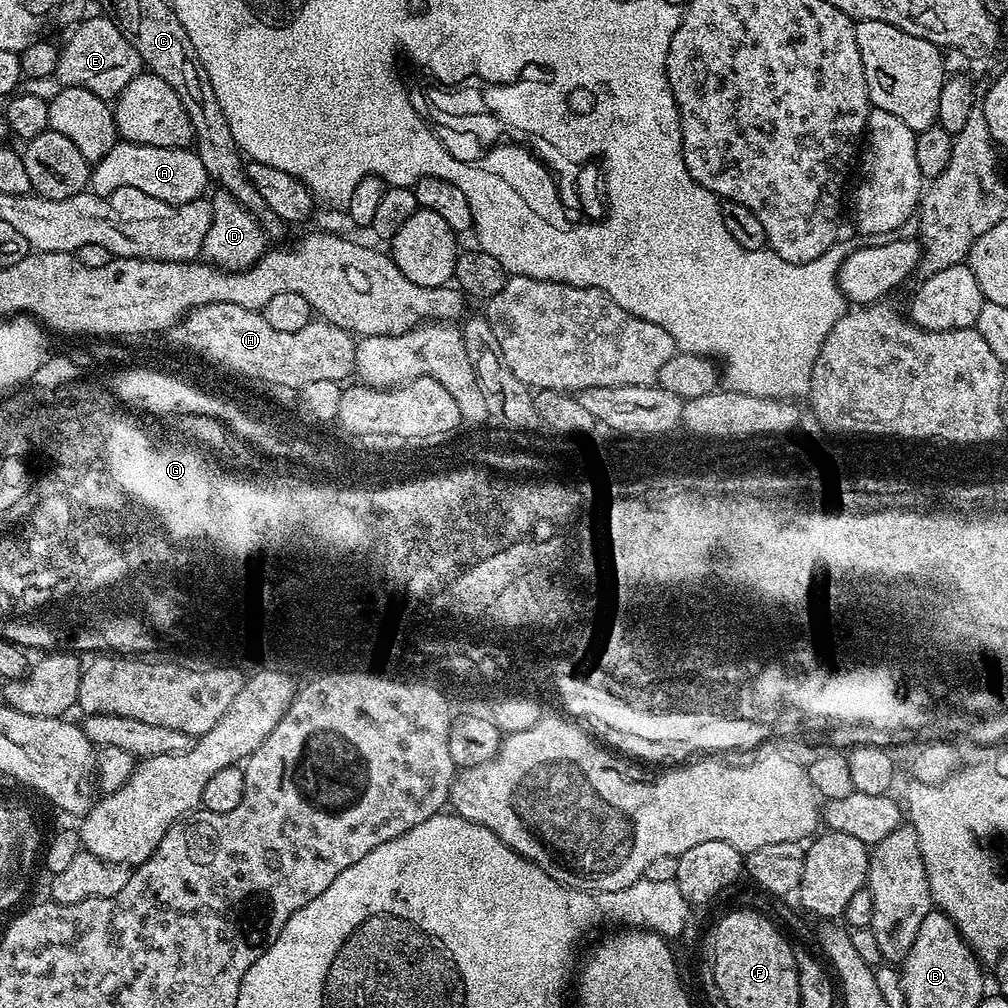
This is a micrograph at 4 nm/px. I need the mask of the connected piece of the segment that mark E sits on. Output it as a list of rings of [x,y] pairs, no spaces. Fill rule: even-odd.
[[[107,15],[91,16],[79,21],[75,25],[72,37],[62,44],[58,66],[54,66],[54,74],[50,74],[50,78],[25,79],[22,84],[23,91],[49,101],[63,88],[85,88],[112,102],[135,76],[140,75],[142,65],[138,50],[134,50],[134,46],[126,42],[116,21]]]

